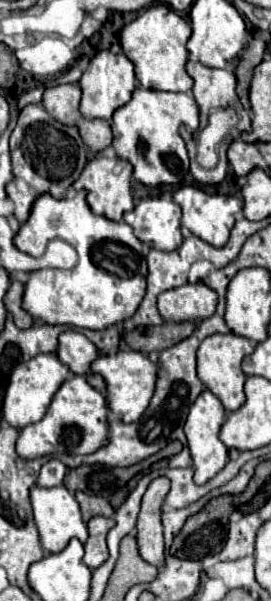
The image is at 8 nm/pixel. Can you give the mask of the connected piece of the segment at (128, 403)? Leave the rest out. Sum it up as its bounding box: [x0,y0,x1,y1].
[93,350,159,422]

